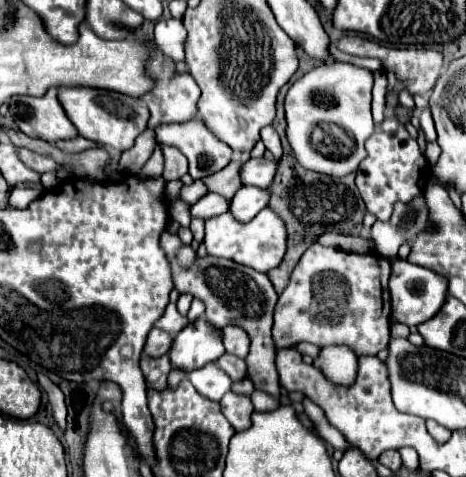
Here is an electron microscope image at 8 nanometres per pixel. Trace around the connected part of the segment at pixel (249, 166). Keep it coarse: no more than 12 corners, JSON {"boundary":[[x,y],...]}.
{"boundary":[[250,158],[240,168],[242,186],[266,190],[276,164]]}

